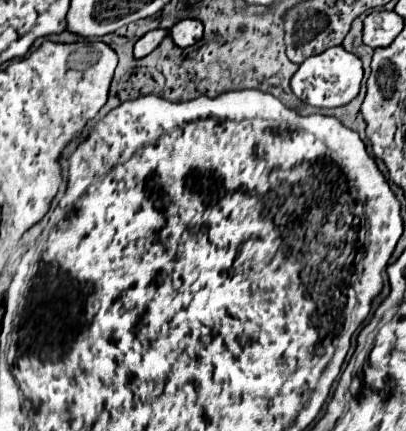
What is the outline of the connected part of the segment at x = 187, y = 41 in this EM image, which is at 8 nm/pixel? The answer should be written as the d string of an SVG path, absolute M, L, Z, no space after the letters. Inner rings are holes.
M181 19L171 27L171 39L179 47L189 47L195 41L199 41L203 35L203 23L197 19Z

